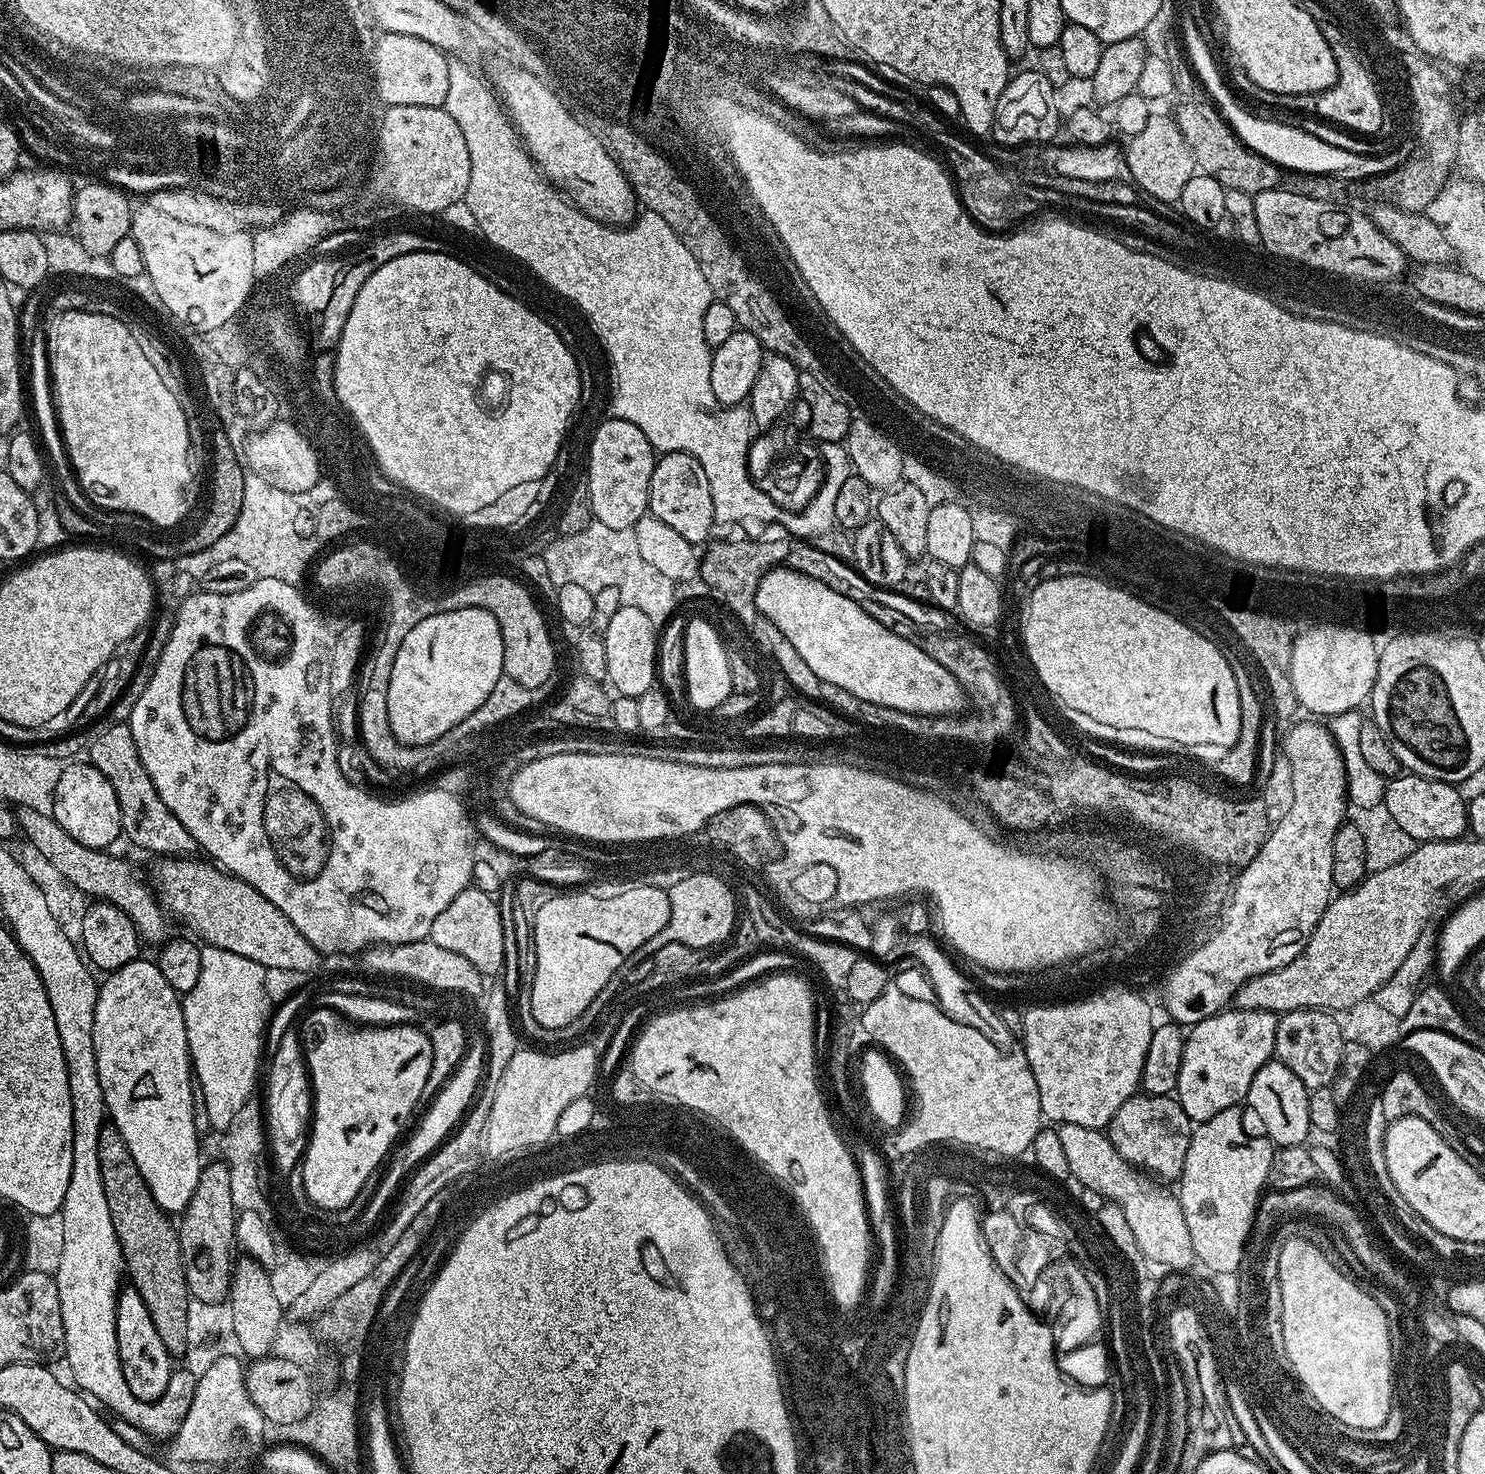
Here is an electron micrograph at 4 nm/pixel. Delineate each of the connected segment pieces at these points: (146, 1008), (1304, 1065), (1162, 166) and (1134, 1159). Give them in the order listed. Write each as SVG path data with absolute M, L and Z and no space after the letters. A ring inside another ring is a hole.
M137 958L126 966L122 966L117 972L109 972L103 977L96 993L96 1009L94 1010L94 1058L98 1058L98 1078L102 1078L102 1094L106 1098L108 1116L110 1122L126 1138L126 1146L130 1146L130 1154L134 1154L134 1162L138 1162L138 1170L150 1186L150 1194L154 1194L154 1202L163 1212L180 1214L190 1198L194 1198L194 1186L198 1186L198 1178L202 1167L202 1155L200 1150L201 1137L196 1134L194 1128L194 1103L191 1094L191 1084L194 1081L194 1069L192 1067L192 1055L188 1052L188 1039L186 1038L186 1022L184 1021L184 1006L181 997L162 978L162 970L151 959Z
M1303 1008L1283 1013L1275 1032L1275 1057L1297 1075L1309 1091L1333 1085L1346 1043L1343 1025L1327 1009Z
M1152 114L1143 131L1134 134L1127 144L1126 157L1131 182L1136 183L1146 195L1153 196L1164 204L1175 205L1186 182L1190 182L1190 178L1198 172L1194 154L1190 154L1190 146L1186 146L1186 138L1178 128L1175 115Z
M1131 1096L1110 1118L1106 1125L1108 1140L1134 1167L1151 1174L1157 1181L1179 1181L1182 1166L1186 1162L1186 1150L1190 1150L1190 1138L1194 1121L1182 1110L1180 1101L1172 1096Z

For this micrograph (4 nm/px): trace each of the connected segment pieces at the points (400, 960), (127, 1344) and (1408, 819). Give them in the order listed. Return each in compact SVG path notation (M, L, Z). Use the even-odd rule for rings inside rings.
M430 938L427 940L415 940L405 944L373 944L371 948L359 953L358 960L368 972L373 972L376 978L395 978L400 982L411 982L416 986L424 986L427 989L446 992L445 994L481 997L486 990L486 978L476 966L467 961L462 954L452 950L443 949Z
M131 1286L125 1287L116 1299L116 1337L122 1375L126 1378L126 1386L130 1386L130 1394L145 1402L159 1400L172 1377L174 1360L162 1344L141 1295Z
M1401 774L1388 780L1384 803L1382 807L1390 810L1391 817L1402 826L1403 830L1415 840L1458 840L1469 831L1468 827L1468 800L1460 793L1461 789L1455 784L1447 784L1441 780L1431 780L1425 776L1415 774Z

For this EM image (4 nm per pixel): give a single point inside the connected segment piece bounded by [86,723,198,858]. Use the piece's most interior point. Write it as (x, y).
(146, 820)

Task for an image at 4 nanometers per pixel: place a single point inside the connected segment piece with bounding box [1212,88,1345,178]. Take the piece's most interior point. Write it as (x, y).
(1292, 148)

